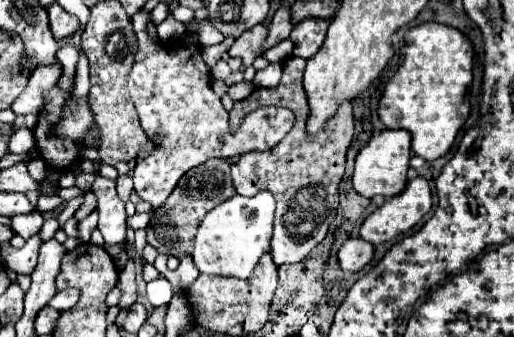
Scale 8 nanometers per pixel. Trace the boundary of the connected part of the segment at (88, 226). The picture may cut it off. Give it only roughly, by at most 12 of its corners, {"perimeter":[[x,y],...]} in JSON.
{"perimeter":[[97,211],[79,223],[79,239],[89,241],[97,227]]}

